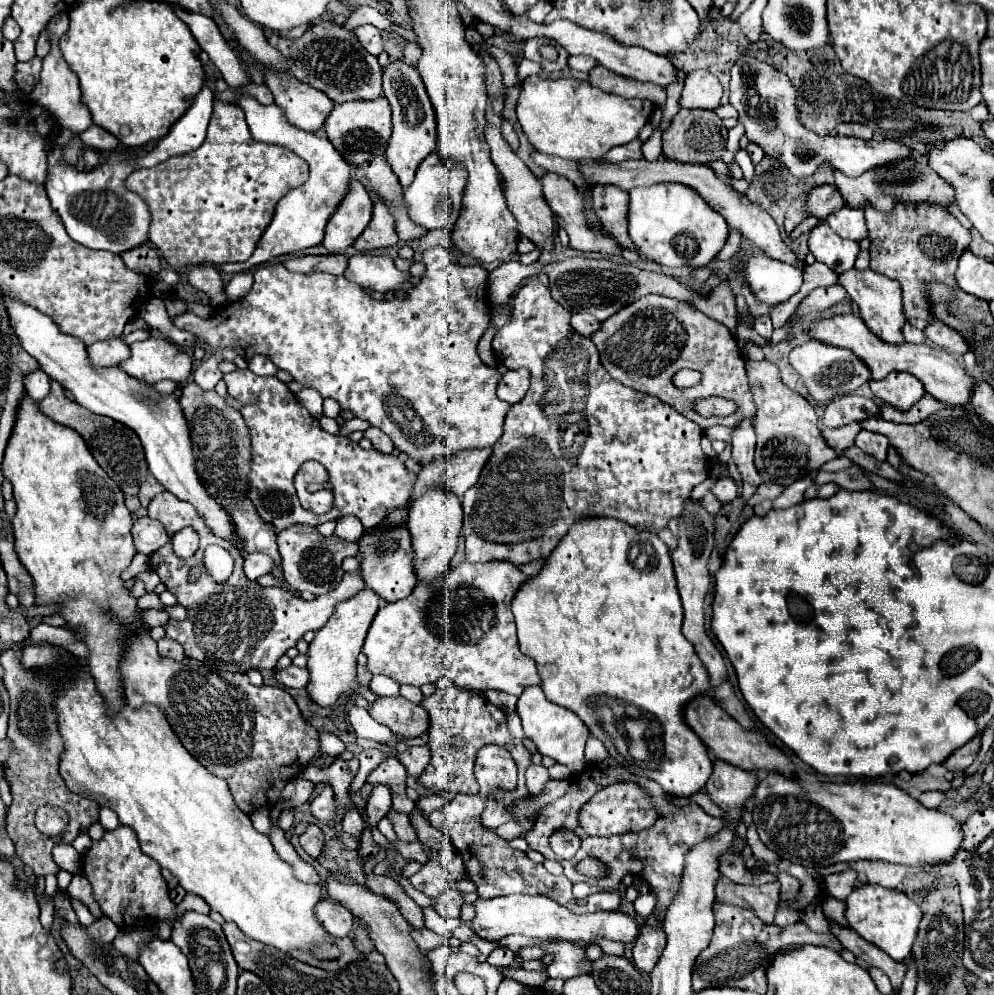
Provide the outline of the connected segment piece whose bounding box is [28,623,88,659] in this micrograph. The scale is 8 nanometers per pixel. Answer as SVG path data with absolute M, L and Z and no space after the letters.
M40 623L30 631L28 639L34 643L49 642L62 646L75 657L84 659L88 656L88 649L84 642L75 640L72 631L64 627L53 627L46 623Z

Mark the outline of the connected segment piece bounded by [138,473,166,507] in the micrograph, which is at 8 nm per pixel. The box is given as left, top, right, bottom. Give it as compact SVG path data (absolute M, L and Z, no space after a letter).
M148 473L146 481L140 485L140 493L138 493L138 499L140 499L142 507L148 507L148 503L152 501L152 497L158 495L158 493L162 493L162 491L166 491L166 489L152 477L152 473Z

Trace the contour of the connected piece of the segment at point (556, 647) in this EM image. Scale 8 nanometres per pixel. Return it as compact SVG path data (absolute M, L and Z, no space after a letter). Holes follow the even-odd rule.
M614 517L576 521L576 525L572 525L572 529L564 535L564 541L560 541L560 545L544 559L540 573L528 577L524 585L520 585L510 607L518 627L520 651L536 661L548 701L574 711L586 723L590 733L604 743L608 753L630 773L658 781L670 795L690 797L700 791L700 785L704 785L712 773L712 761L706 755L704 743L682 721L682 705L692 697L706 693L710 685L706 669L700 663L694 647L680 633L682 603L676 589L670 551L656 537L656 533L640 533L640 529L632 529ZM636 543L638 565L630 559L630 547ZM602 697L622 699L658 717L660 733L656 729L654 735L644 737L648 749L646 759L622 757L616 751L612 737L600 729L600 723L594 719L586 699Z

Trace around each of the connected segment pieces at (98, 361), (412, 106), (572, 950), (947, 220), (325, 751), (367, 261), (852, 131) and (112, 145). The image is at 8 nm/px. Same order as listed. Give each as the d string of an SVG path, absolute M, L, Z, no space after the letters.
M106 339L106 341L96 341L88 347L88 359L92 361L92 367L116 367L122 361L130 357L130 349L122 339Z
M390 59L390 63L384 67L382 83L384 83L384 97L392 107L392 125L394 125L394 133L388 143L388 163L392 165L392 171L398 175L400 185L404 187L412 183L414 173L418 165L424 161L424 157L428 157L436 149L434 107L426 95L418 69L406 65L402 59Z
M569 941L560 943L544 943L540 945L548 955L552 955L552 963L547 969L550 978L572 979L576 975L592 975L592 963L586 963L582 969L580 963L586 959L586 953L580 945Z
M930 201L920 203L896 203L890 213L876 211L874 205L864 205L864 217L870 235L870 269L896 279L902 287L904 301L904 317L910 319L926 319L932 321L928 311L928 303L922 295L924 281L934 279L942 281L950 287L956 287L954 271L958 265L958 257L970 245L970 231L962 227L956 217L952 217L946 207Z
M318 731L318 735L320 735L320 745L318 745L318 755L316 755L316 759L322 759L322 757L336 759L336 757L340 757L340 755L346 751L346 745L344 745L334 733Z
M358 253L350 257L344 277L348 281L358 283L364 289L372 289L378 293L392 293L410 279L410 273L396 269L394 261L386 255Z
M840 123L836 127L838 135L846 135L846 137L858 137L858 139L872 139L872 129L868 125L860 125L860 123Z
M92 125L82 137L80 137L88 147L94 147L94 149L100 149L100 151L114 151L116 149L116 139L104 131L102 127L98 125Z

